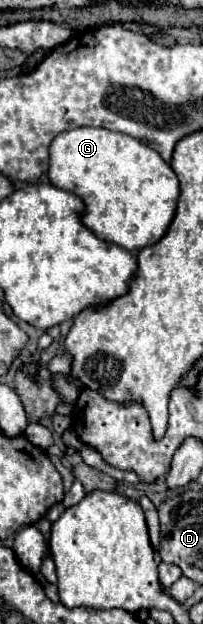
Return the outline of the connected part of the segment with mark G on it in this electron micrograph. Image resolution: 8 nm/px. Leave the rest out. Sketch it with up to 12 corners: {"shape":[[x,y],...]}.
{"shape":[[106,128],[50,146],[54,186],[126,250],[166,234],[178,176],[154,148]]}

